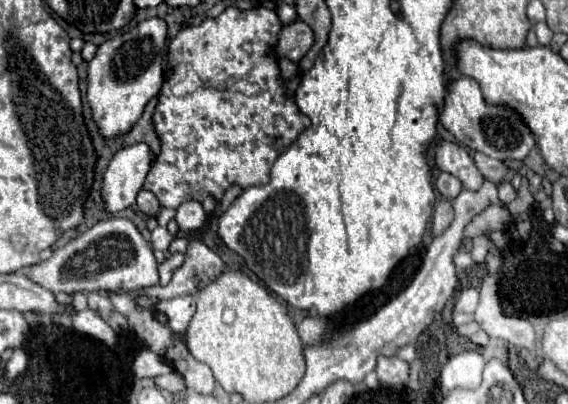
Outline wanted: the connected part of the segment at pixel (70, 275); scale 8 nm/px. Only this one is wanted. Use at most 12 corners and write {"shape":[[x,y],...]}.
{"shape":[[107,218],[27,274],[53,294],[159,282],[137,226]]}

